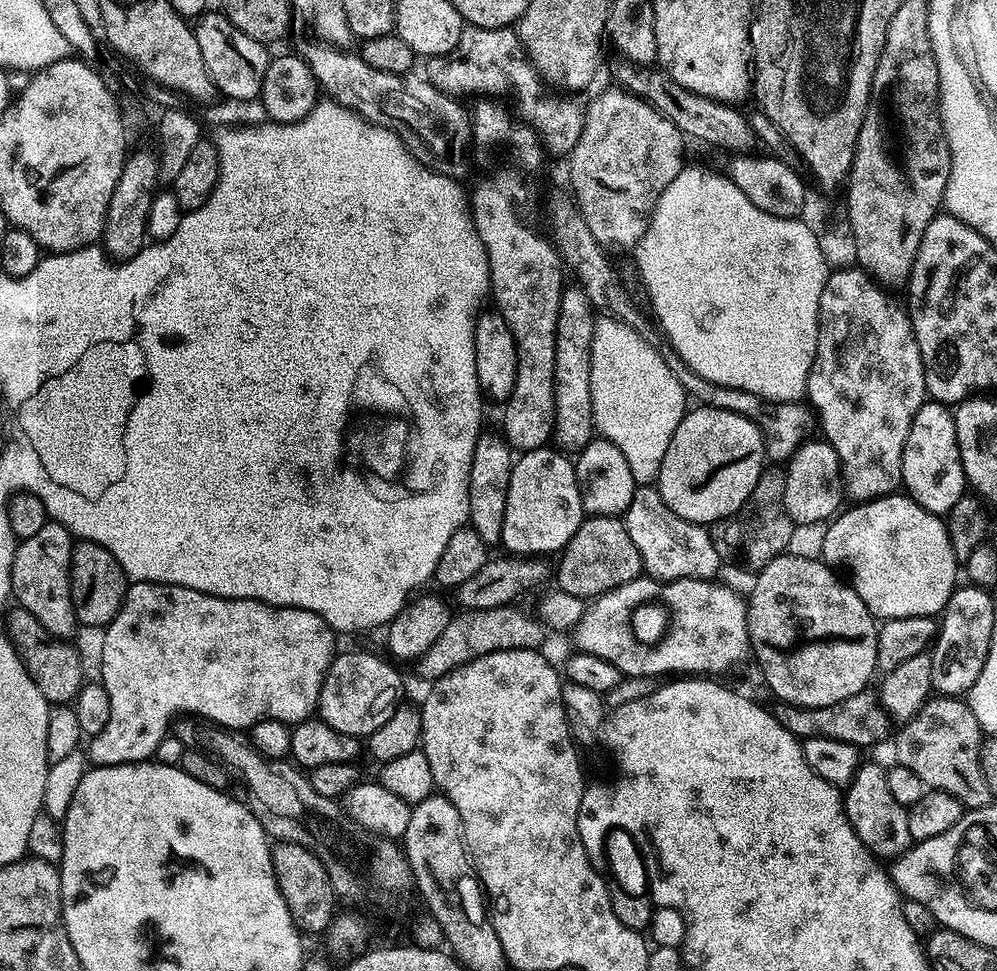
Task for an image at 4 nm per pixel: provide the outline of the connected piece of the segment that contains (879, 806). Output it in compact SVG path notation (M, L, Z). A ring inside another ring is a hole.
M861 763L852 773L852 781L846 785L843 798L844 813L848 815L850 826L873 856L895 858L912 847L908 808L896 802L890 794L885 765Z

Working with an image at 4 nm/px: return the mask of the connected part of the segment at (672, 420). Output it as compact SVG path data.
M597 319L590 358L592 423L603 439L614 442L626 454L637 485L648 486L655 481L670 438L674 438L674 430L682 422L686 397L678 378L670 374L666 360L634 329L616 320Z

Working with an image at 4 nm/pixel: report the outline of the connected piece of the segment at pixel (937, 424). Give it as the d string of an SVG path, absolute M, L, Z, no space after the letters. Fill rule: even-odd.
M925 402L914 414L914 422L910 422L910 434L906 434L906 442L902 450L902 488L911 496L918 506L927 512L943 517L949 513L955 503L966 494L964 467L958 450L958 434L956 433L956 417L949 405L939 402Z

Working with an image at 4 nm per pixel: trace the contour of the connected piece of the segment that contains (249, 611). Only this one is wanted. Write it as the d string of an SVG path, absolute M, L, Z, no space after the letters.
M132 582L128 585L128 592L124 595L124 605L118 610L118 614L108 623L104 629L105 642L102 644L98 669L99 683L103 684L106 695L110 698L110 718L106 721L106 727L86 744L86 756L93 765L102 764L130 764L144 762L150 754L155 753L158 742L169 735L170 725L173 723L172 715L175 712L193 712L193 717L204 722L211 722L219 727L229 730L251 729L259 720L280 720L289 726L295 726L302 720L309 719L317 711L320 703L320 691L324 675L332 665L337 655L337 633L333 632L326 621L318 614L301 608L275 608L273 604L263 604L260 600L227 600L221 596L202 594L198 590L190 590L186 586L174 586L173 584L141 584Z

